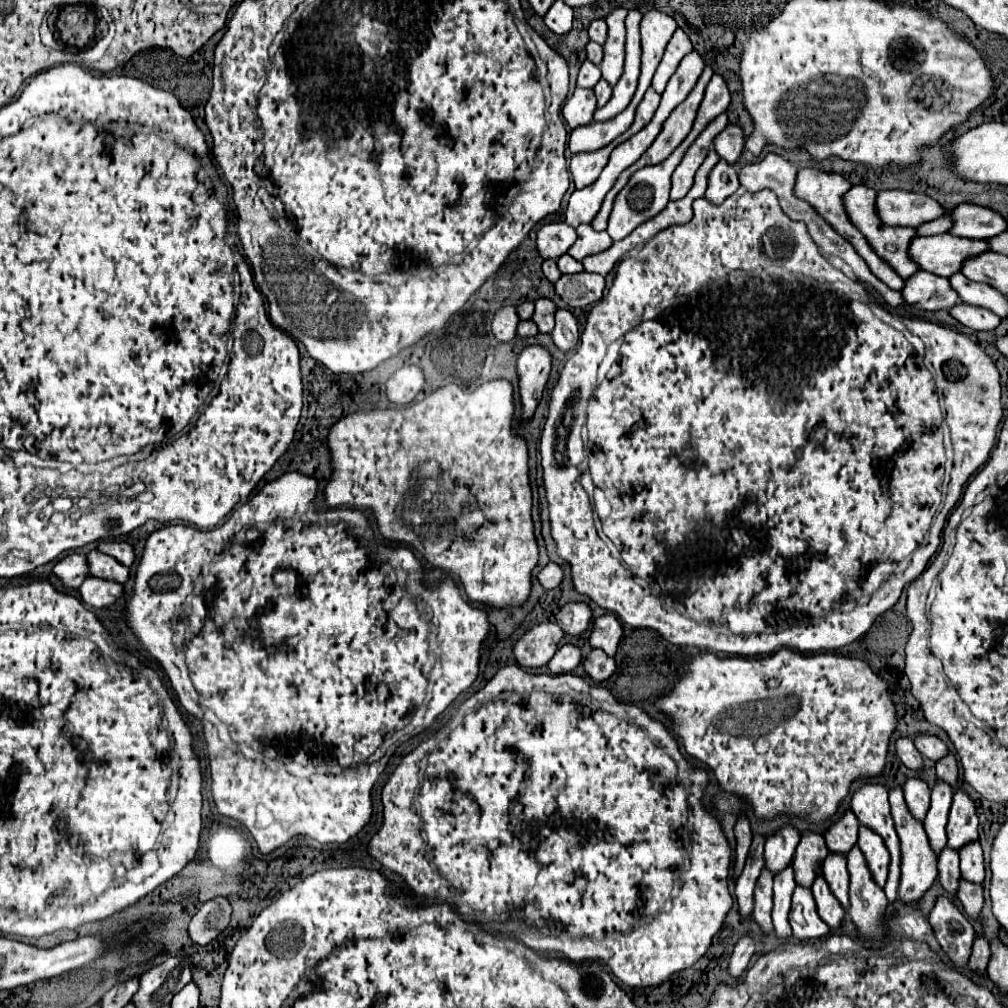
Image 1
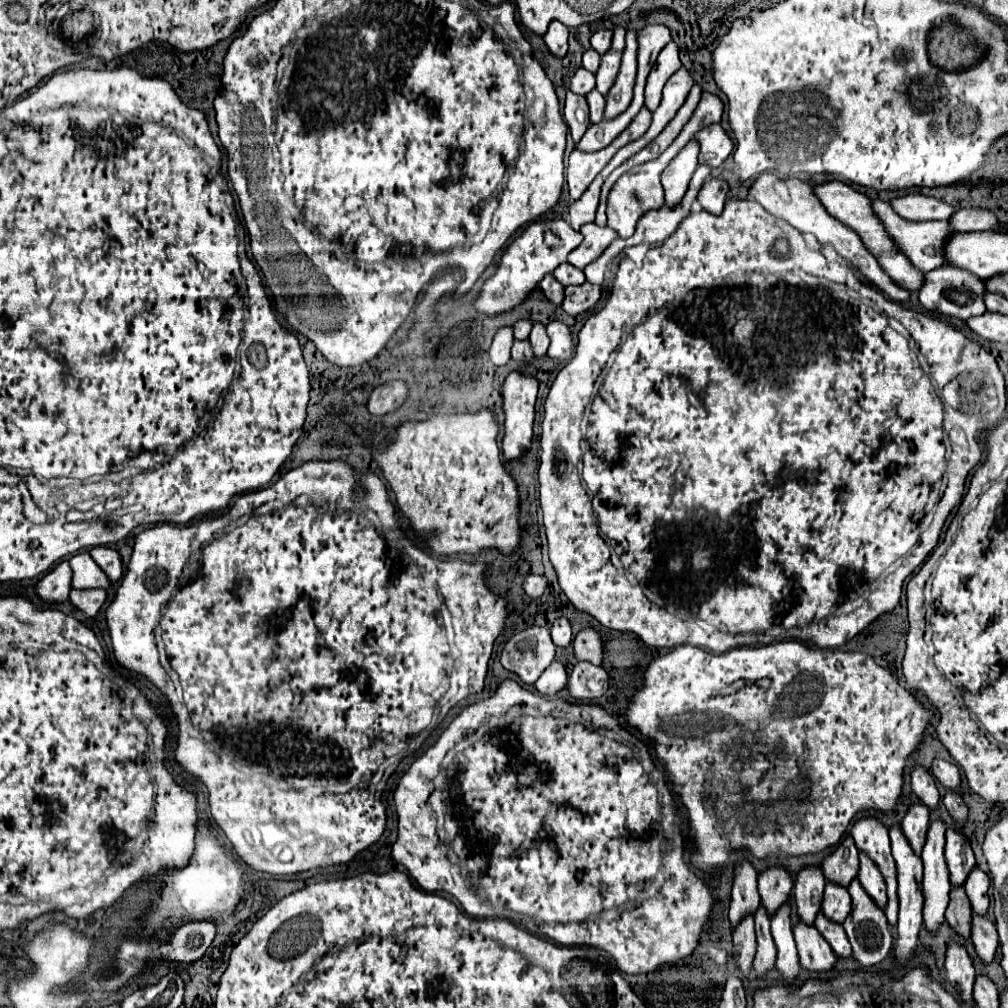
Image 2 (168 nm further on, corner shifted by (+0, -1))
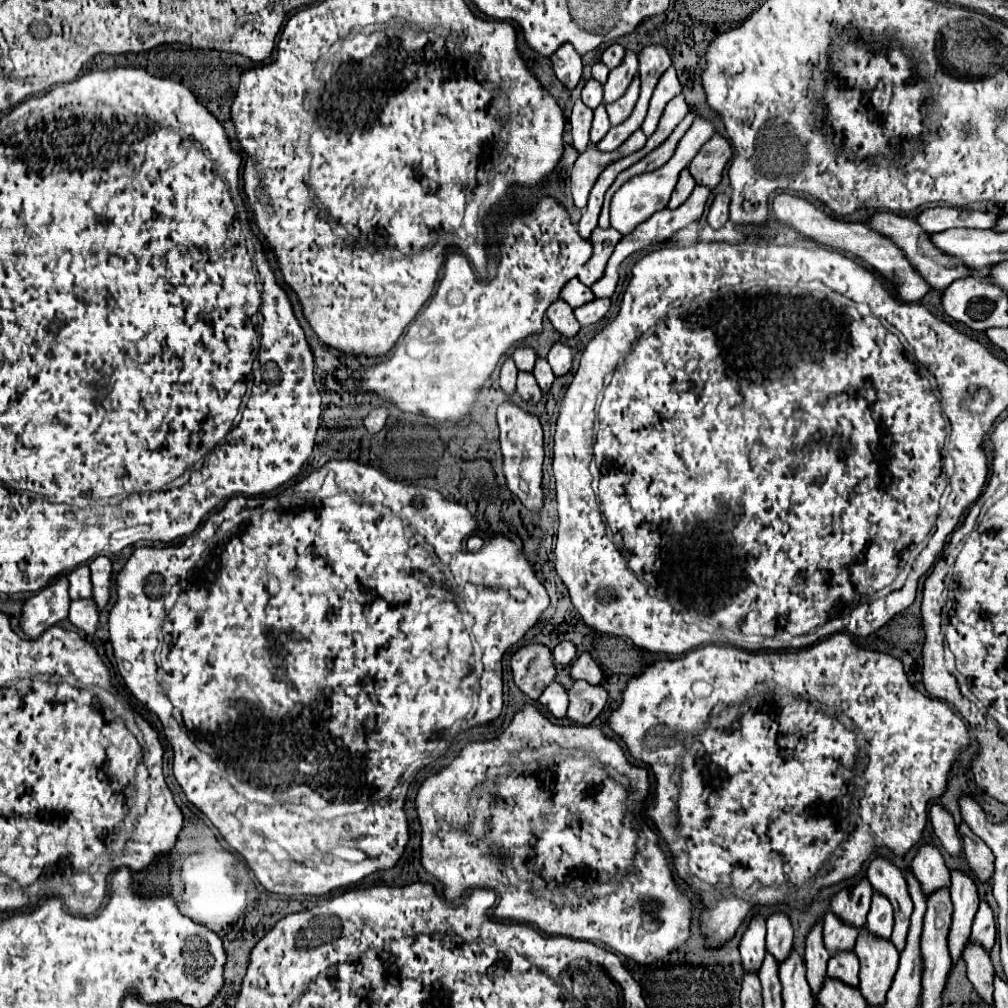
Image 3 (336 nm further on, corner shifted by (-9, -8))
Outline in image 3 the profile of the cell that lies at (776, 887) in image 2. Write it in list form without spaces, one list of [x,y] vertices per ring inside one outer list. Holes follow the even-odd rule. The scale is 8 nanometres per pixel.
[[[776,911],[766,921],[768,933],[766,933],[766,947],[768,951],[782,961],[788,951],[792,951],[792,921],[784,911]]]

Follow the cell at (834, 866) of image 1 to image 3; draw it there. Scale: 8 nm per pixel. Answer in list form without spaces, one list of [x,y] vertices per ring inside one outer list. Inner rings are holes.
[[[828,911],[824,917],[824,945],[828,951],[850,951],[854,949],[858,929],[842,919],[836,919],[836,913]]]

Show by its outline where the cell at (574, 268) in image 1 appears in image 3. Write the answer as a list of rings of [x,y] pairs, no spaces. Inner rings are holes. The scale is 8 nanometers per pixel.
[[[578,277],[570,279],[570,281],[562,287],[560,297],[566,299],[566,303],[568,303],[570,307],[580,307],[580,303],[588,303],[588,301],[594,299],[590,287],[586,287]]]

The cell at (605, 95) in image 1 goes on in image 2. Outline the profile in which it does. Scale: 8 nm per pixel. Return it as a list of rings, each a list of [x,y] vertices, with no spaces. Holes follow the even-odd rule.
[[[591,90],[587,94],[587,104],[589,104],[589,118],[591,118],[591,124],[597,124],[603,120],[603,110],[605,110],[605,98],[597,92],[597,90]]]

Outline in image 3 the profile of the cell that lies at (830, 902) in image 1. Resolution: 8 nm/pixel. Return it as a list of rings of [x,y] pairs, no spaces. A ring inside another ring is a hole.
[[[836,951],[828,961],[828,975],[836,975],[836,979],[844,979],[844,983],[852,983],[858,987],[858,957],[854,951]]]

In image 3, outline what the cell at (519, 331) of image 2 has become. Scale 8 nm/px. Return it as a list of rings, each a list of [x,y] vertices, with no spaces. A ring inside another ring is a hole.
[[[516,347],[514,351],[514,361],[516,361],[516,367],[520,371],[532,371],[534,367],[534,361],[536,361],[536,353],[532,347]]]

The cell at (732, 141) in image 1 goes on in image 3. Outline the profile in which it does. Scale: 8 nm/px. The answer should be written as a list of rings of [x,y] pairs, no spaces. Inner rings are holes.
[[[718,133],[710,141],[706,141],[690,163],[690,173],[696,183],[716,187],[722,181],[724,167],[732,159],[732,153],[732,143]]]

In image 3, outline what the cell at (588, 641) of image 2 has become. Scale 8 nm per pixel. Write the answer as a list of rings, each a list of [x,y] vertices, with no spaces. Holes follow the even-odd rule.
[[[582,653],[580,657],[576,657],[576,661],[572,663],[570,675],[572,675],[572,679],[586,679],[588,683],[602,681],[602,669],[590,653]]]

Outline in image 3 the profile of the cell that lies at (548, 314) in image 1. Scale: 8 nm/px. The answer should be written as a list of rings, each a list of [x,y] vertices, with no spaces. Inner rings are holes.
[[[538,357],[538,359],[536,359],[534,377],[536,377],[542,393],[548,393],[548,389],[550,389],[552,383],[554,383],[554,373],[552,373],[552,367],[548,365],[548,359],[544,359],[544,357]]]

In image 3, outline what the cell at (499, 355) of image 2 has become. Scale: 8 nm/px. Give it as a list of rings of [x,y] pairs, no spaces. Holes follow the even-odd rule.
[[[508,355],[504,359],[504,365],[502,365],[502,371],[500,371],[500,387],[504,393],[512,395],[516,391],[516,375],[518,375],[518,367],[514,363],[514,359]]]

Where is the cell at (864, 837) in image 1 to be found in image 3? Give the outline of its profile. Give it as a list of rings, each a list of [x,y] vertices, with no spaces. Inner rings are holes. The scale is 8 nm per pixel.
[[[882,893],[872,895],[872,907],[868,913],[866,927],[870,927],[870,931],[880,937],[890,937],[892,933],[894,909],[892,909],[892,903]]]

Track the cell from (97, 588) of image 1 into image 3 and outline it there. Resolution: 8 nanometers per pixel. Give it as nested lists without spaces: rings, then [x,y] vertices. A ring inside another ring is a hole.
[[[92,599],[86,601],[72,601],[70,605],[70,615],[68,619],[72,621],[72,625],[76,625],[78,629],[86,631],[88,635],[94,635],[96,627],[98,627],[98,607]]]

